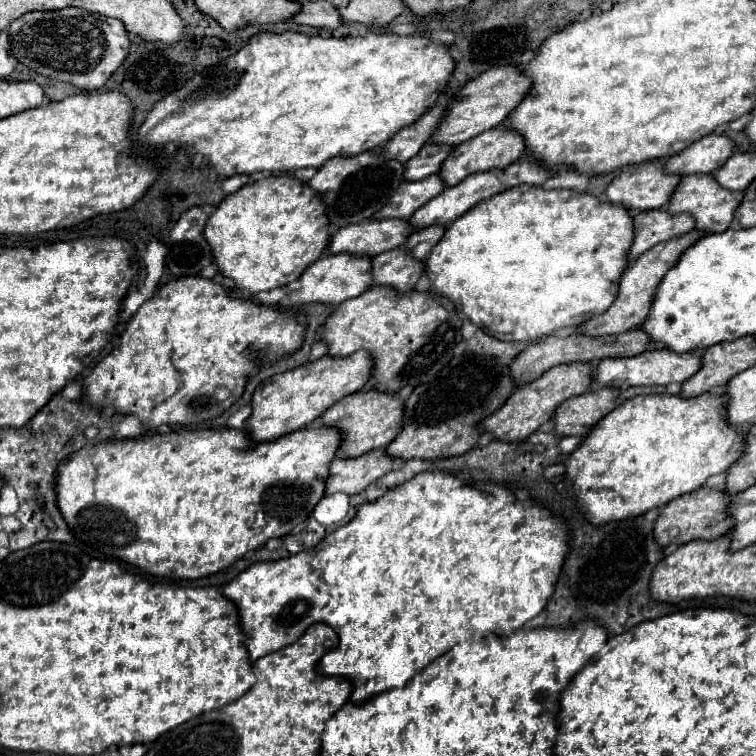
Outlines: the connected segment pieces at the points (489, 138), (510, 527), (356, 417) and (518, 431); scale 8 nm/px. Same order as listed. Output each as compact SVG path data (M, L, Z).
M497 126L489 132L483 132L463 144L459 144L451 154L449 158L443 162L443 168L441 168L441 176L445 180L447 186L455 186L459 184L463 178L467 178L469 174L475 174L475 172L487 172L487 170L493 170L493 168L507 168L509 164L517 162L521 158L521 154L525 152L525 144L523 144L523 136L519 136L519 132L511 132L511 128L505 128L505 126Z
M435 470L435 472L421 472L421 474L413 476L411 480L403 482L401 486L385 492L379 500L363 504L359 508L357 516L349 524L345 524L345 526L337 528L333 534L329 534L325 538L325 544L317 552L313 552L313 554L299 552L291 558L283 558L277 562L257 562L257 564L249 566L245 572L241 572L231 584L227 584L223 588L223 594L229 600L233 600L239 608L243 632L249 636L245 644L247 644L247 650L249 650L249 656L253 662L275 652L275 650L289 646L291 642L301 638L303 632L311 624L327 622L339 634L341 644L331 654L323 656L321 672L327 676L351 678L351 684L353 684L351 700L365 702L369 696L373 698L385 690L403 688L407 684L407 680L411 680L415 676L417 670L431 664L435 658L439 658L443 652L451 650L455 644L469 640L469 636L479 636L479 634L487 636L489 632L505 636L505 634L525 626L525 622L535 618L545 608L547 600L551 598L551 592L555 590L555 580L559 578L559 572L563 568L563 560L567 558L567 552L569 552L569 532L567 532L565 520L561 516L557 516L555 512L551 512L541 502L537 502L533 498L519 502L515 498L515 492L507 484L501 484L501 482L461 480L457 474Z
M359 390L355 394L349 394L347 398L333 404L323 416L325 426L335 426L343 432L343 444L339 448L337 456L361 456L375 448L387 448L391 440L403 430L403 408L405 402L399 398L399 394L391 392L377 392L377 390Z
M571 362L571 364L563 364L547 370L541 378L517 388L507 398L507 402L483 422L483 432L493 432L495 438L507 440L507 442L525 440L529 434L537 432L541 424L551 420L559 404L563 404L571 396L579 396L587 392L593 382L593 376L595 376L595 366L591 362Z

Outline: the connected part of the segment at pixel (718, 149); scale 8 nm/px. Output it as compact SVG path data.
M707 134L677 156L665 162L667 172L689 176L689 174L711 174L721 168L733 154L735 142L725 134Z

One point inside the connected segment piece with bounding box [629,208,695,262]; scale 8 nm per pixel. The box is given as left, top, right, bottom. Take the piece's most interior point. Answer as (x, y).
(654, 226)

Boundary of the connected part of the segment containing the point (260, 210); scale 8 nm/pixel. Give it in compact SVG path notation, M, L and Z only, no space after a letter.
M279 174L259 182L249 182L241 190L229 194L209 216L203 234L213 250L213 258L219 270L229 276L237 288L257 294L297 280L305 272L305 268L311 266L327 250L331 238L327 228L329 220L319 192L315 192L309 182L303 182L289 174Z

